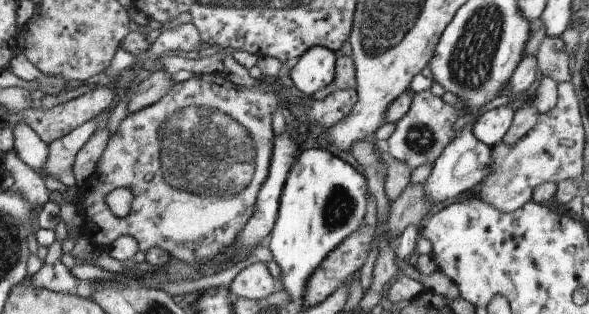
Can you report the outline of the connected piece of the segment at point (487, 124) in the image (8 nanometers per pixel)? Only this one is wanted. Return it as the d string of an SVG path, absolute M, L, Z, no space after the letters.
M509 106L489 110L473 122L473 136L487 147L496 147L503 140L503 136L509 132L513 116L514 110Z

